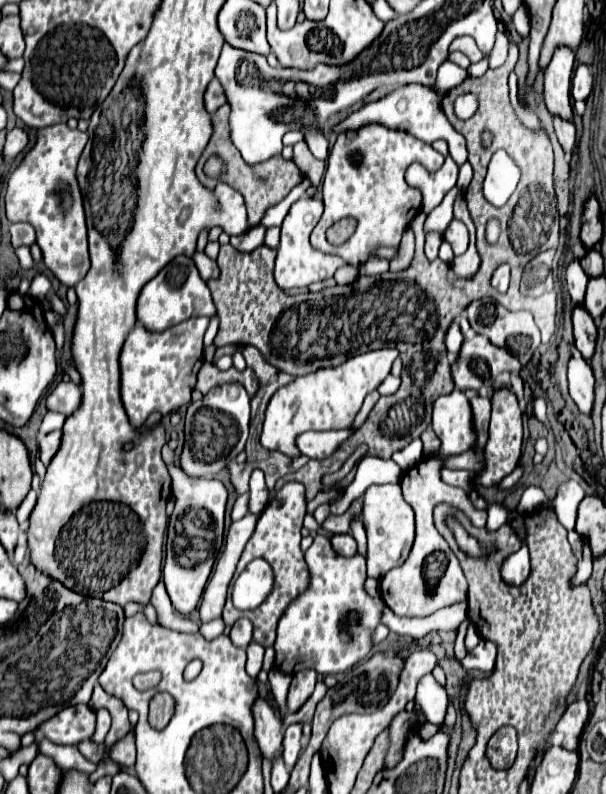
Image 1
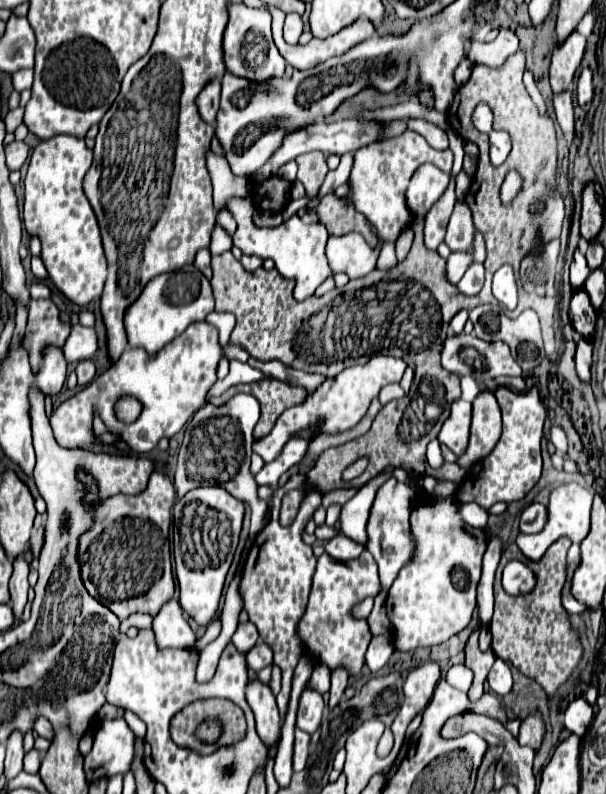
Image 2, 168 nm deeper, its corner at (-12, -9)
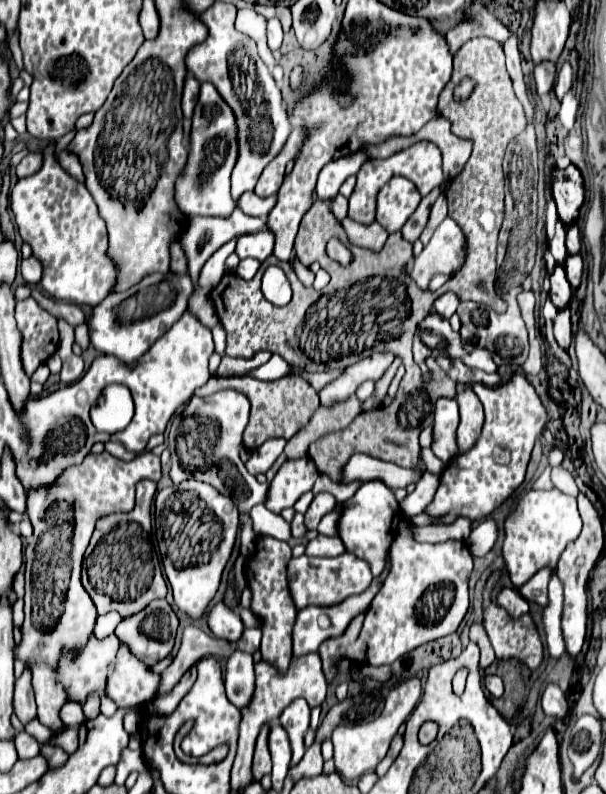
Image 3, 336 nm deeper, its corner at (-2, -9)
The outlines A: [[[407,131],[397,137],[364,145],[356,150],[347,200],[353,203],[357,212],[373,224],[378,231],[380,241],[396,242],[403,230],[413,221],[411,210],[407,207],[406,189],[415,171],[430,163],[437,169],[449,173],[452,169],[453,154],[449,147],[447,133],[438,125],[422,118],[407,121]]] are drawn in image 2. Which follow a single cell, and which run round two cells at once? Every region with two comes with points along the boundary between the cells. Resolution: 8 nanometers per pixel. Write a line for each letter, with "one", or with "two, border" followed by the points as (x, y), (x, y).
A: two, border (408, 129), (417, 132), (434, 148), (439, 150), (447, 149)

